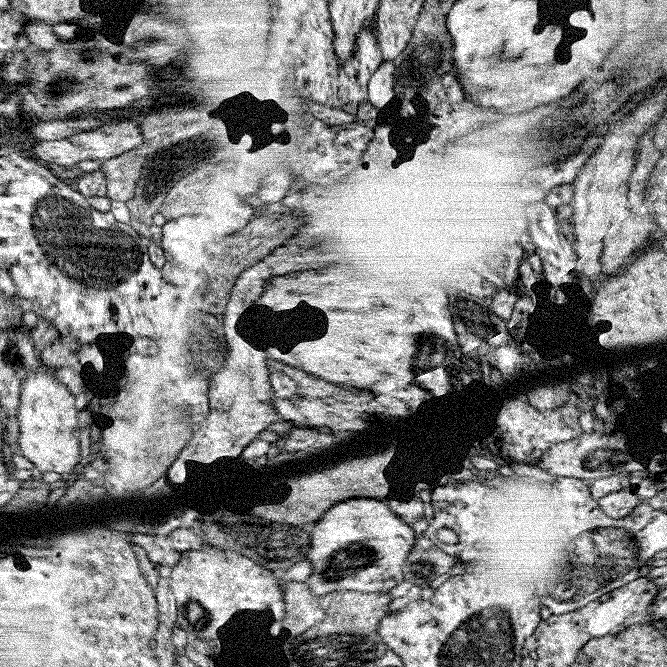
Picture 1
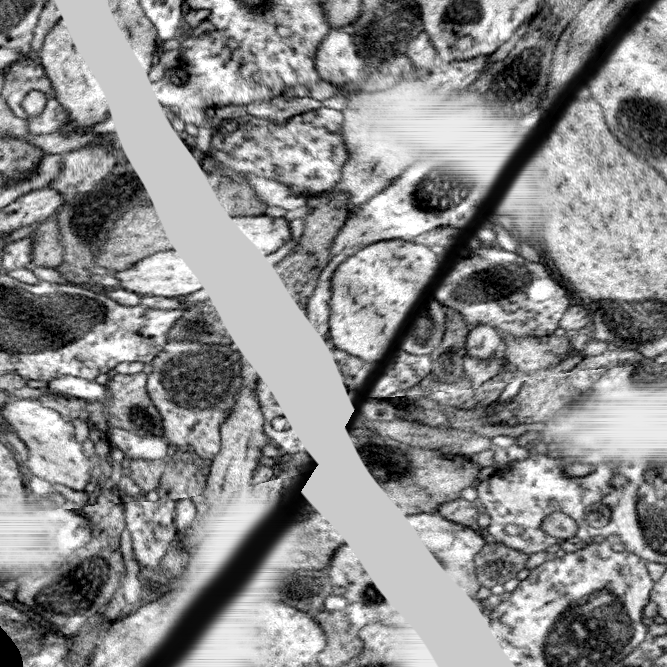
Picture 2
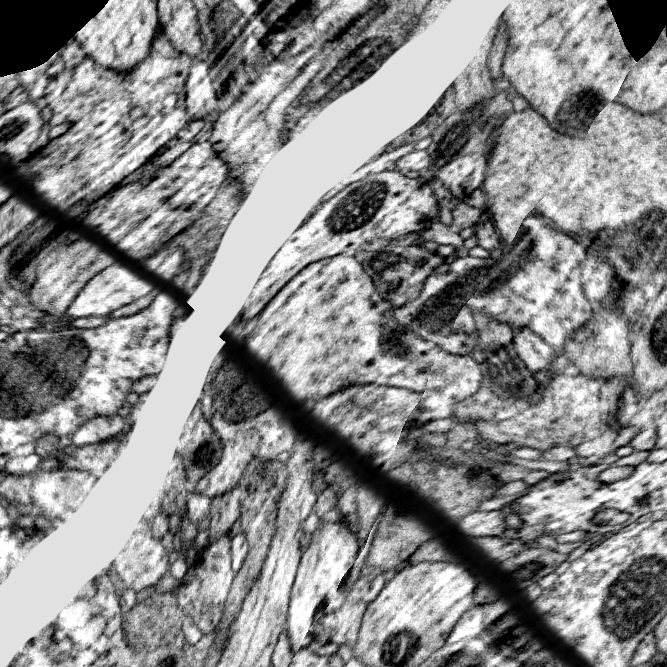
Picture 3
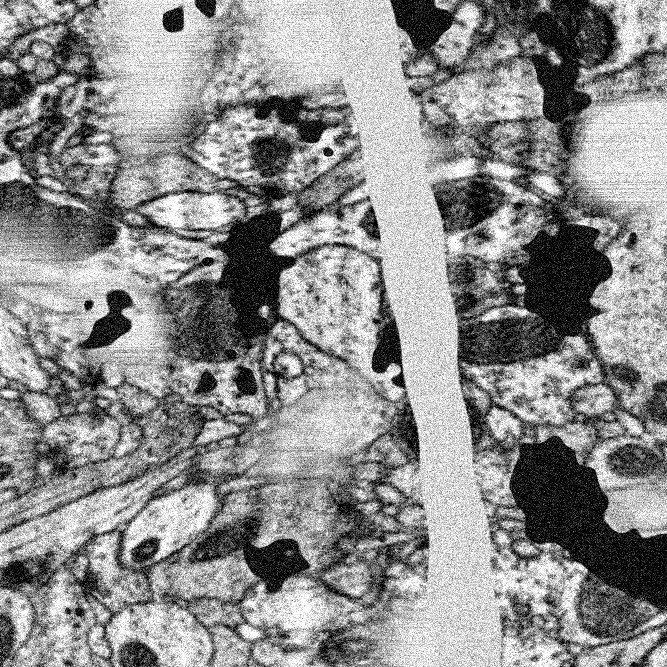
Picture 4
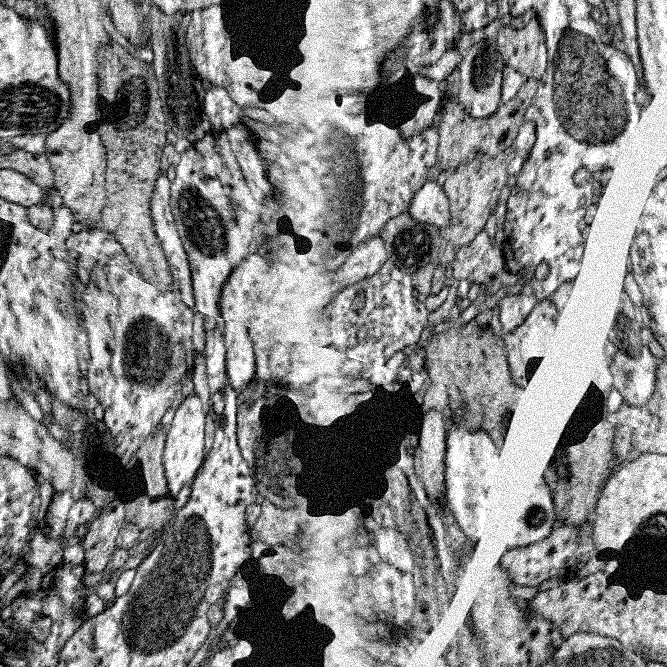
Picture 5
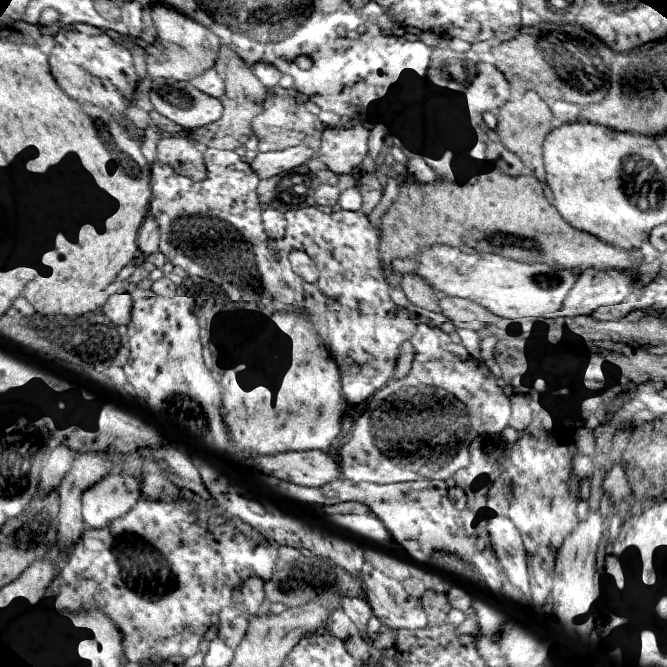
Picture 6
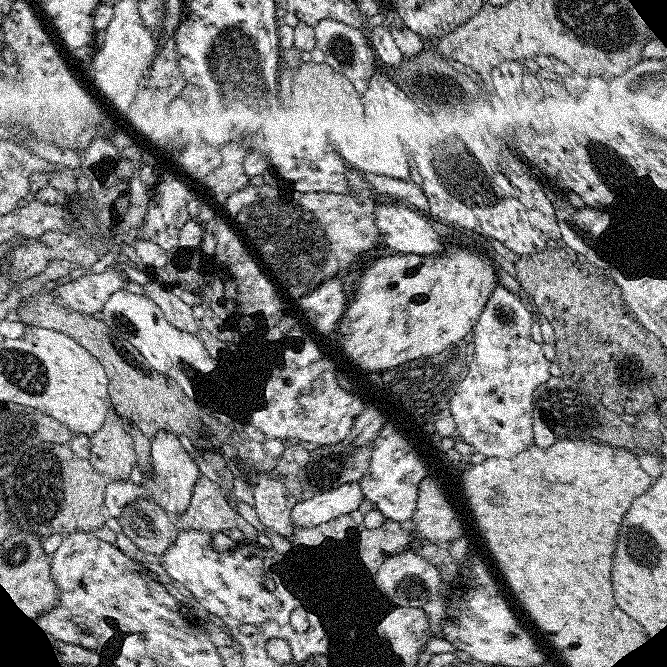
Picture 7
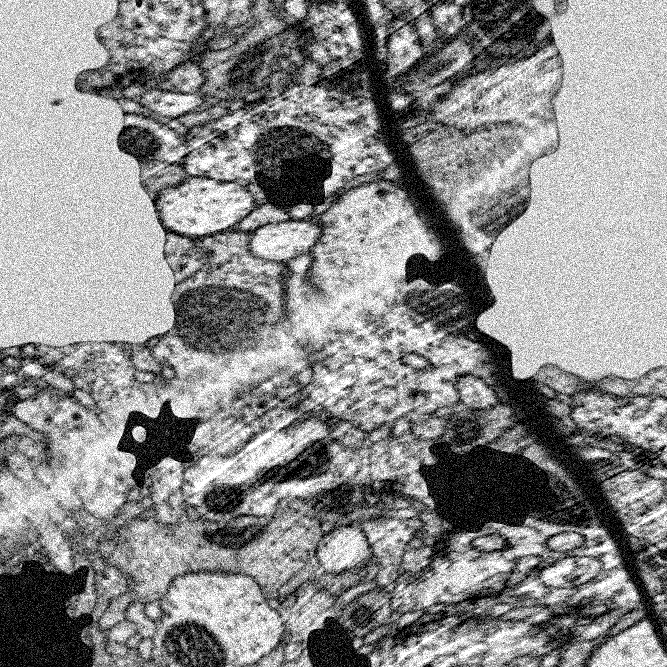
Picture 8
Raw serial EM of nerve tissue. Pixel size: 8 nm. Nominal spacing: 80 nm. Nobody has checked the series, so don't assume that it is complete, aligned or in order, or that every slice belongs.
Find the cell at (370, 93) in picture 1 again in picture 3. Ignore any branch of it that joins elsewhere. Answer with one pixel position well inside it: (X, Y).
(202, 102)

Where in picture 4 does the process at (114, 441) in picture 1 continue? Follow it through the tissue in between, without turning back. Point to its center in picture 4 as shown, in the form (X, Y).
(209, 342)

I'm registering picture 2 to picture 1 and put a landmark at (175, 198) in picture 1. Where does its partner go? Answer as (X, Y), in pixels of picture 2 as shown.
(124, 246)

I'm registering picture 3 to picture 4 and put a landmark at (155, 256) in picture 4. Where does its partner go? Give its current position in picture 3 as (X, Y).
(129, 339)

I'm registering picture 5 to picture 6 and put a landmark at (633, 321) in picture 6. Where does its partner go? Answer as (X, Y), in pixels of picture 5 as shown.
(497, 584)

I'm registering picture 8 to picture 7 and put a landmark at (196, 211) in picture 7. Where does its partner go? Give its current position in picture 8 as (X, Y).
(143, 379)

